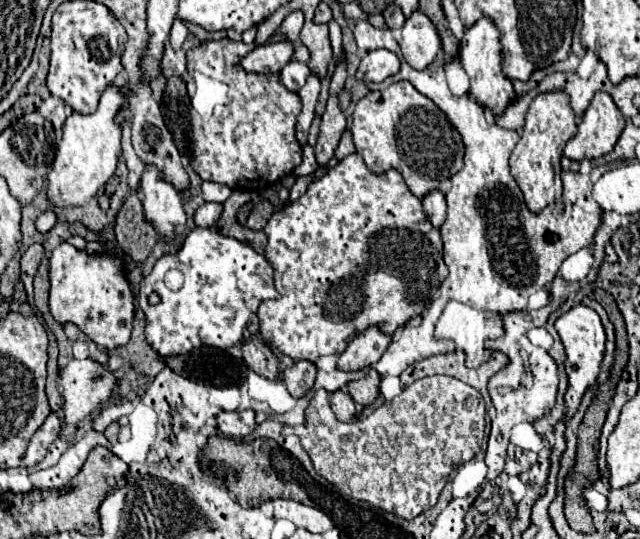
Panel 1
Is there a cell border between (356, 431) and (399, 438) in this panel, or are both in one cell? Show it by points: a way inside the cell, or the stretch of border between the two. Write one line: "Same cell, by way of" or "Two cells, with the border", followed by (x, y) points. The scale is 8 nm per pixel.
Same cell, by way of (356, 424), (385, 424), (400, 437)

